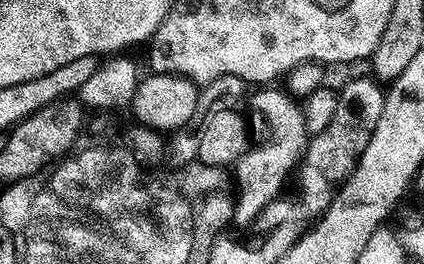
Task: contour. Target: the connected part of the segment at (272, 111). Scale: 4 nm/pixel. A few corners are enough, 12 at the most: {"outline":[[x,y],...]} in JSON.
{"outline":[[294,94],[251,99],[267,136],[233,167],[234,222],[258,220],[300,166],[309,132]]}

